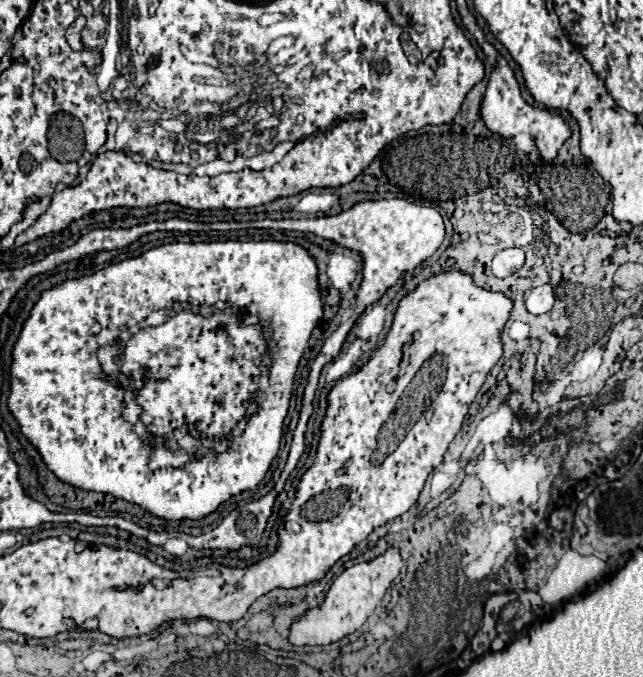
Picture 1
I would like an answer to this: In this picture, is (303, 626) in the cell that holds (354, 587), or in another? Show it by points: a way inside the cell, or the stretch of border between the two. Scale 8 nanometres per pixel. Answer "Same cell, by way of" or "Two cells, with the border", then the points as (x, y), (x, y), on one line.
Same cell, by way of (345, 605)

